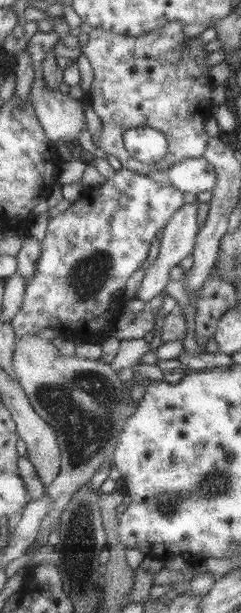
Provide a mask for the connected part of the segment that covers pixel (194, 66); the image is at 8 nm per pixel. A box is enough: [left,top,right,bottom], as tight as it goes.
[80,20,214,176]

